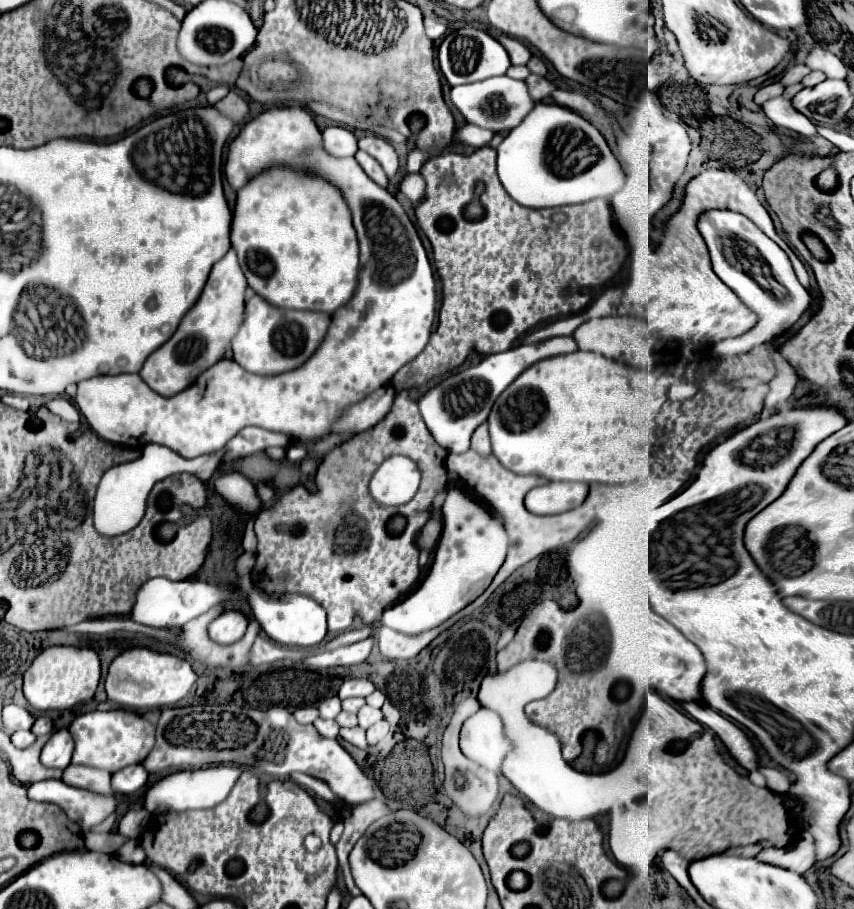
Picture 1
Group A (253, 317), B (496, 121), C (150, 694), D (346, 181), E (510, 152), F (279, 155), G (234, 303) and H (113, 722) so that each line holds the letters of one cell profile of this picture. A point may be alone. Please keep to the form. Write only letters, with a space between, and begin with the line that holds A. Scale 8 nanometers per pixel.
A
B
C
D F
E
G
H

